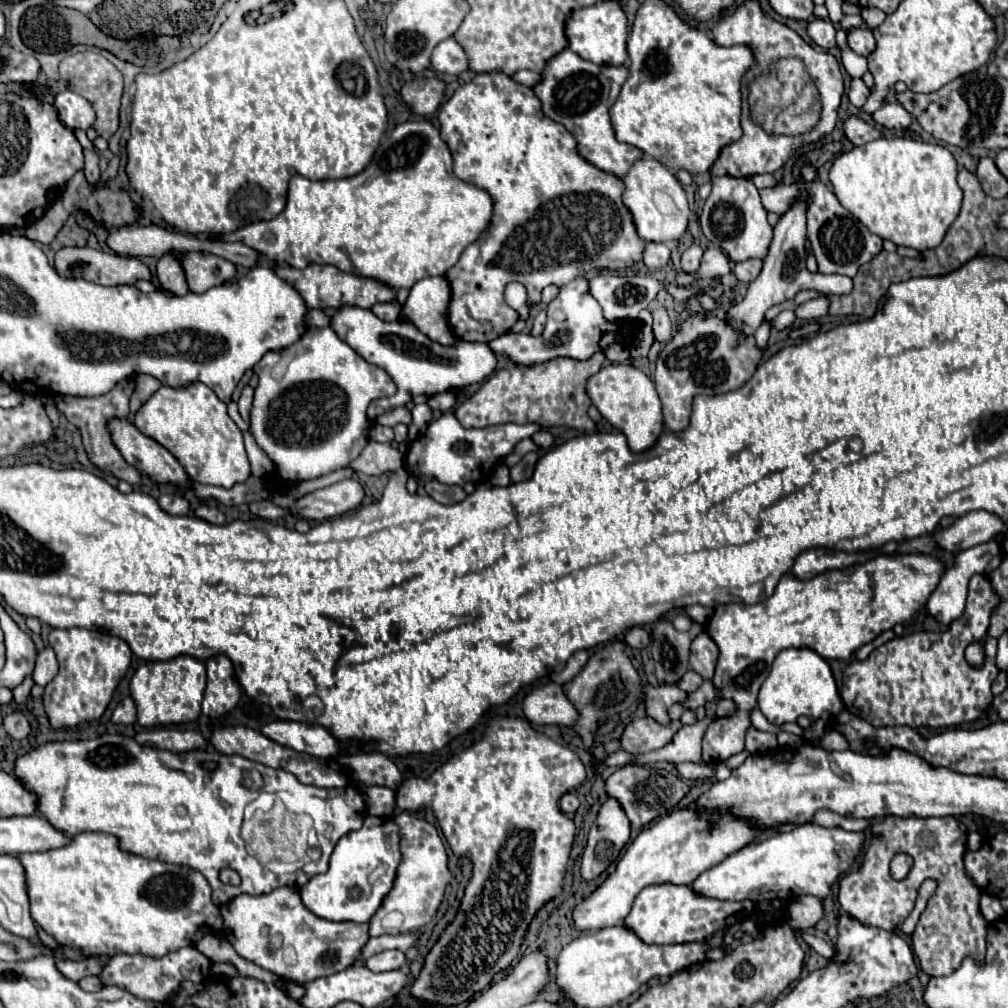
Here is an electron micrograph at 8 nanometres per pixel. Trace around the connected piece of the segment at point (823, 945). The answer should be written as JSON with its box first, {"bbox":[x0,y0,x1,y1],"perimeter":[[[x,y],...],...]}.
{"bbox":[801,932,835,960],"perimeter":[[[803,932],[803,934],[801,934],[801,938],[803,938],[803,940],[805,940],[805,942],[807,942],[807,944],[817,952],[817,954],[821,954],[821,956],[823,956],[823,958],[827,958],[827,960],[829,960],[829,958],[833,956],[833,952],[835,952],[835,950],[833,950],[825,940],[821,940],[821,938],[813,936],[813,934]]]}

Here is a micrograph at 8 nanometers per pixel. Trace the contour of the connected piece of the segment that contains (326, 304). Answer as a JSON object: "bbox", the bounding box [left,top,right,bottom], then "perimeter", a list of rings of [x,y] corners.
{"bbox":[275,264,395,308],"perimeter":[[[311,264],[305,270],[295,270],[299,276],[293,276],[293,270],[295,268],[291,266],[281,266],[275,274],[281,276],[281,280],[285,280],[287,284],[293,284],[293,288],[299,292],[307,308],[339,308],[341,304],[371,308],[375,302],[389,302],[395,298],[395,292],[389,286],[371,278],[341,272],[331,264]]]}

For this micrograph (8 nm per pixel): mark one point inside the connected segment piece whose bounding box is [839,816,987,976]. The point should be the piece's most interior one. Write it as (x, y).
(951, 927)

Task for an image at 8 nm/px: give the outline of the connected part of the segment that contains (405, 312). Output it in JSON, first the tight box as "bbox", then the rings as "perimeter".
{"bbox":[399,276,457,346],"perimeter":[[[429,276],[413,284],[399,318],[413,324],[429,340],[443,346],[455,344],[457,336],[449,326],[451,286],[445,276]]]}

